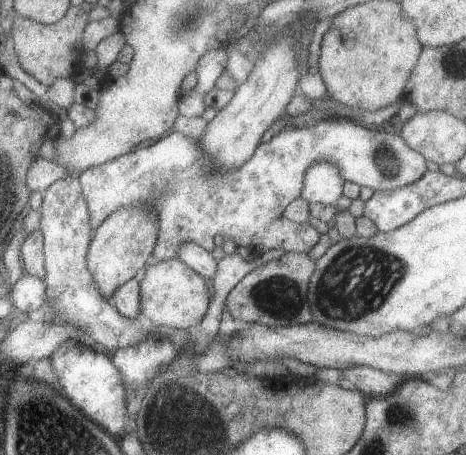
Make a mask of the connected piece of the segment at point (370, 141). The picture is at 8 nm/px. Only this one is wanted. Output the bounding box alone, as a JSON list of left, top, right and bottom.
[81,117,426,261]

